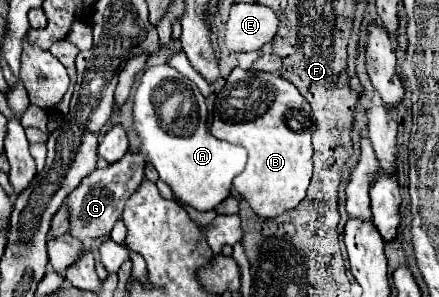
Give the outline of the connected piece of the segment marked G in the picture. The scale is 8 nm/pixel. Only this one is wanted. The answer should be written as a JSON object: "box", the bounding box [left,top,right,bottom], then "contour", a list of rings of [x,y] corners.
{"box":[66,150,146,242],"contour":[[[128,150],[120,162],[108,164],[106,168],[96,168],[92,176],[86,176],[80,182],[80,186],[66,198],[70,236],[84,242],[108,236],[116,220],[122,216],[126,200],[132,196],[132,192],[136,192],[136,188],[144,180],[144,166],[146,166],[146,156],[140,150],[136,152]]]}

